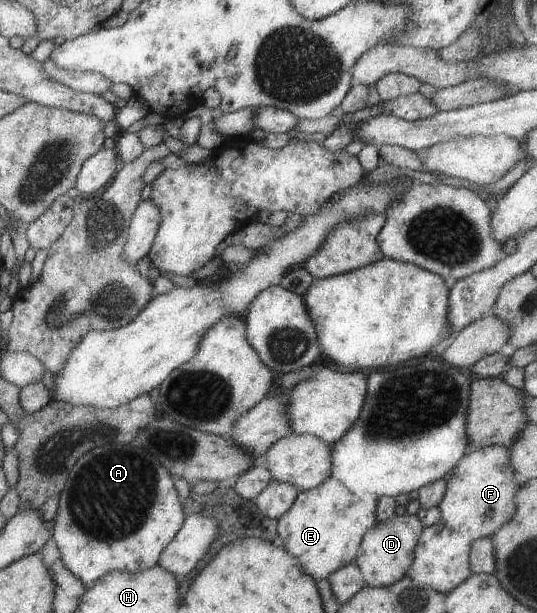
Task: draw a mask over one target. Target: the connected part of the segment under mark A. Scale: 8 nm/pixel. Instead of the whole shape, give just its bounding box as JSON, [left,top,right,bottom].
[54,443,186,588]

